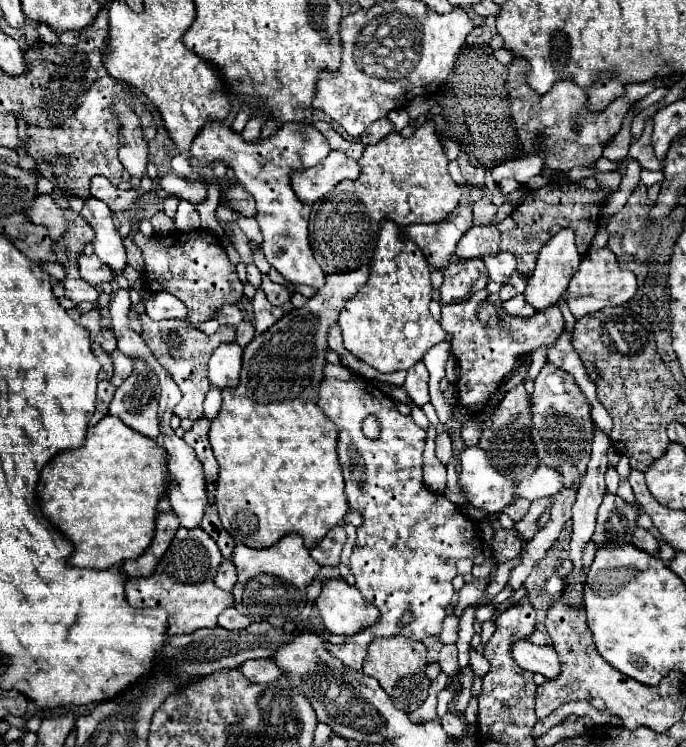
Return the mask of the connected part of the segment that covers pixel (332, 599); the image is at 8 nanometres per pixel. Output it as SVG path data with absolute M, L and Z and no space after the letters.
M326 581L316 599L320 617L330 633L354 635L378 623L378 609L346 581Z

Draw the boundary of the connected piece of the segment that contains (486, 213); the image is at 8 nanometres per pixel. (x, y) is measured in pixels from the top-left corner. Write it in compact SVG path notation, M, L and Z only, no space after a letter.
M485 195L472 205L472 213L474 213L474 225L486 225L494 219L496 215L496 207L492 205L490 197Z

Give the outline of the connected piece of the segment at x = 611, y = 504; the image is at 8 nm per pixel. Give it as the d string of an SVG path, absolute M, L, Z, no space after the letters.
M604 495L596 515L596 531L592 541L598 547L622 547L630 543L632 531L636 529L638 507L628 505L618 495Z

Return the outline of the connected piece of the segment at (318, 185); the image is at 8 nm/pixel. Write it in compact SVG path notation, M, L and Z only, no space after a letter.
M330 151L330 155L318 165L302 173L294 173L292 189L302 203L314 203L332 191L340 181L358 179L358 175L360 165L354 159L340 151Z

